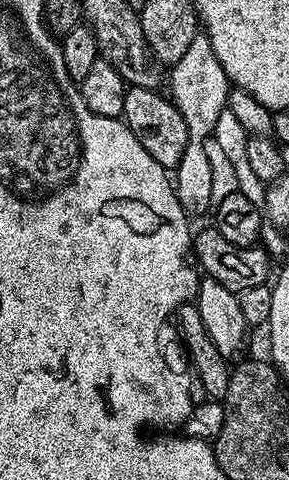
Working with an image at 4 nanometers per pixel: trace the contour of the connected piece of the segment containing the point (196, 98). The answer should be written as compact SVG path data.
M198 31L190 41L189 48L182 57L171 66L169 98L182 113L186 122L188 141L186 150L182 155L182 161L174 169L174 186L176 195L184 210L194 214L202 212L211 206L211 168L204 150L204 143L211 138L214 126L224 110L227 110L229 94L232 86L214 53L210 39L203 31Z

